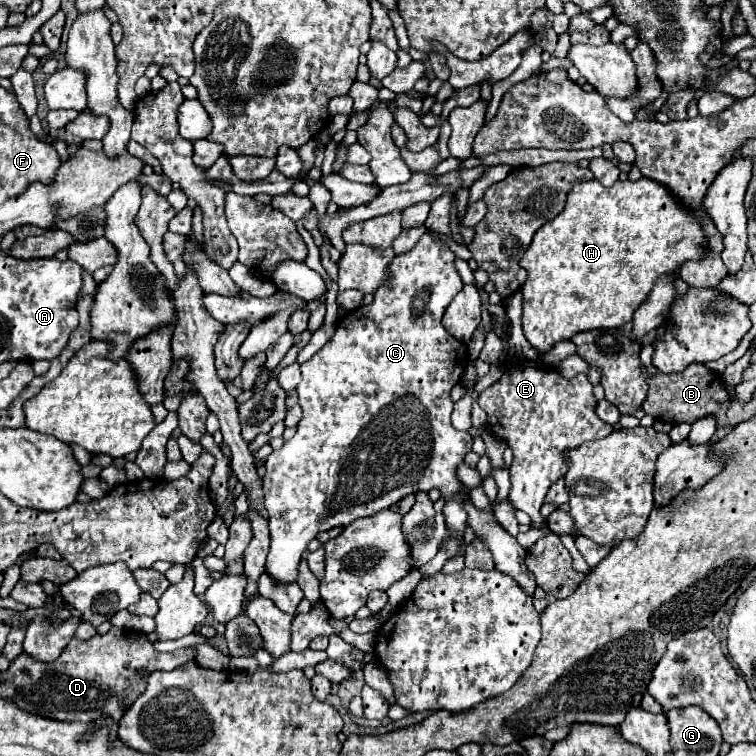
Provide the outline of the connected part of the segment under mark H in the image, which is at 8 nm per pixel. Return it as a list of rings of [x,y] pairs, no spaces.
[[[641,178],[637,182],[631,180],[617,180],[611,188],[601,186],[597,180],[589,180],[589,182],[579,182],[573,186],[573,190],[569,192],[569,202],[565,206],[565,210],[553,218],[553,222],[547,222],[545,226],[541,226],[541,230],[537,230],[537,234],[533,236],[533,242],[529,246],[529,250],[525,252],[525,256],[521,258],[521,266],[527,270],[527,280],[521,286],[521,294],[523,294],[523,316],[521,316],[521,324],[523,324],[523,334],[529,340],[529,344],[545,354],[549,352],[557,342],[563,340],[571,340],[575,334],[585,332],[585,330],[599,330],[599,328],[621,328],[623,324],[627,324],[633,318],[633,312],[637,310],[637,306],[641,306],[641,302],[647,298],[649,288],[653,288],[653,282],[667,272],[675,272],[677,268],[681,268],[687,260],[693,258],[701,258],[701,254],[705,254],[705,246],[707,246],[707,238],[703,236],[703,230],[699,226],[699,214],[693,214],[689,210],[683,210],[683,206],[669,196],[669,190],[665,190],[661,184],[649,180],[649,178]]]

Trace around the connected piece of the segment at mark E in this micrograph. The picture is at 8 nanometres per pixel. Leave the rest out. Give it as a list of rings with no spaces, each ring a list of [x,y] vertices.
[[[513,366],[507,368],[495,384],[481,392],[477,404],[487,412],[487,430],[505,440],[515,454],[509,466],[513,484],[509,502],[531,518],[531,528],[543,528],[545,518],[539,510],[545,502],[545,494],[569,468],[569,460],[563,452],[573,450],[583,442],[605,438],[613,432],[613,426],[595,414],[597,400],[591,382],[587,376],[567,380],[555,368]]]

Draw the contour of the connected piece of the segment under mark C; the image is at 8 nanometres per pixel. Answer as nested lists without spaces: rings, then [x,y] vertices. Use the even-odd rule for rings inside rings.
[[[425,232],[421,236],[421,240],[405,254],[395,256],[395,260],[389,266],[391,270],[391,280],[389,284],[385,284],[381,290],[377,290],[377,296],[373,298],[373,302],[369,306],[361,306],[349,314],[345,314],[339,324],[335,334],[331,336],[331,340],[307,362],[301,364],[301,374],[303,380],[297,386],[297,394],[299,394],[299,404],[303,408],[303,418],[297,426],[297,434],[287,440],[283,444],[283,448],[273,450],[267,460],[265,460],[265,476],[263,476],[263,492],[265,492],[265,508],[269,512],[269,532],[271,532],[271,550],[267,554],[267,566],[265,572],[281,584],[291,584],[297,580],[297,566],[301,562],[301,554],[307,548],[307,544],[325,530],[331,530],[335,526],[347,526],[349,522],[357,520],[357,518],[365,518],[365,516],[373,516],[385,508],[389,508],[391,504],[399,502],[401,498],[405,498],[407,494],[415,494],[415,492],[427,492],[431,488],[439,488],[443,498],[451,498],[457,492],[461,492],[463,484],[457,480],[457,466],[463,462],[465,454],[471,452],[471,444],[473,438],[469,432],[457,432],[451,424],[451,412],[453,412],[453,402],[451,402],[451,388],[461,382],[461,376],[465,372],[467,366],[467,348],[463,342],[457,342],[457,338],[453,338],[441,324],[443,312],[449,306],[449,302],[453,300],[453,296],[463,288],[461,276],[455,270],[455,254],[449,250],[447,244],[443,244],[435,232]]]

